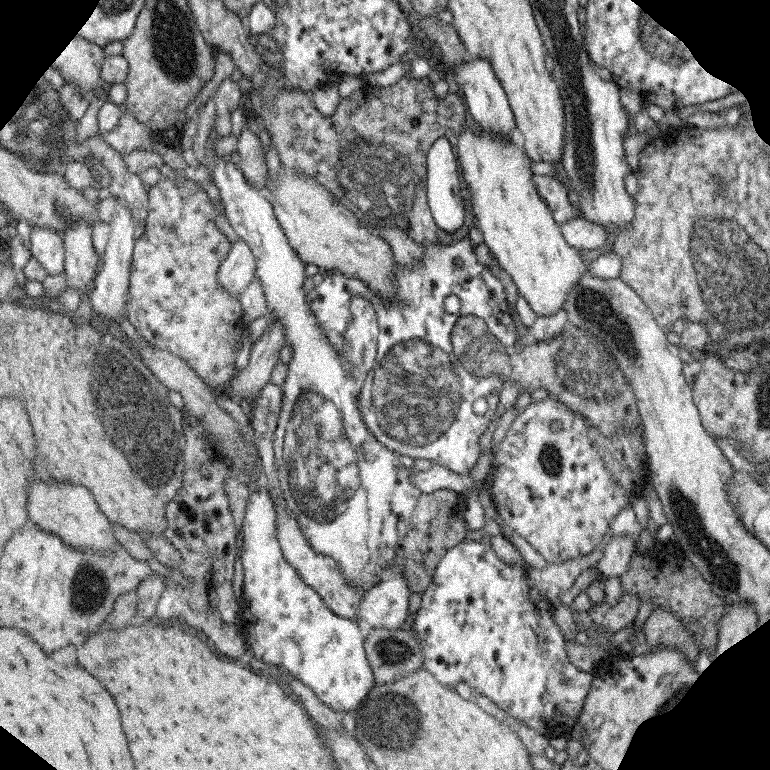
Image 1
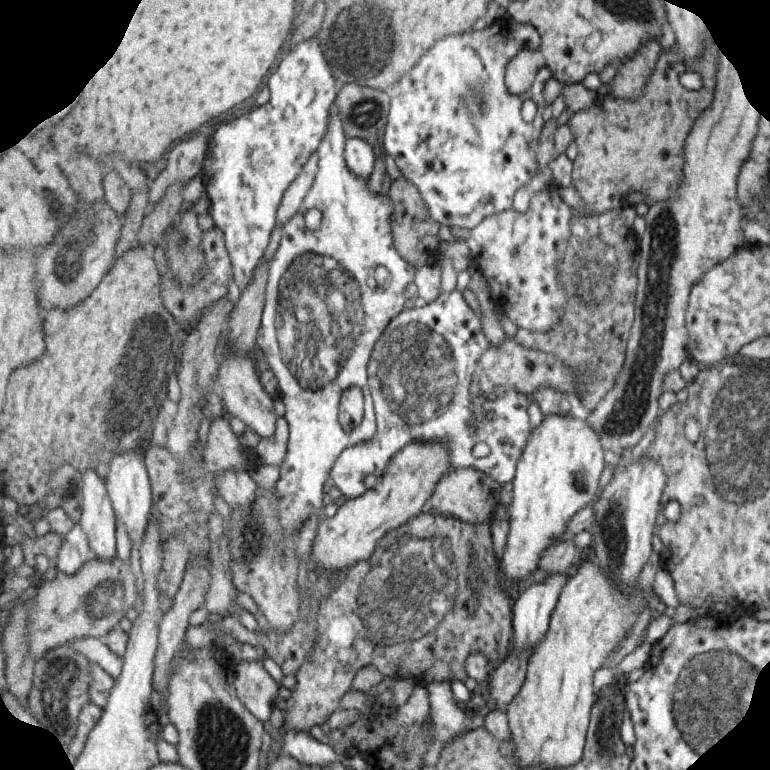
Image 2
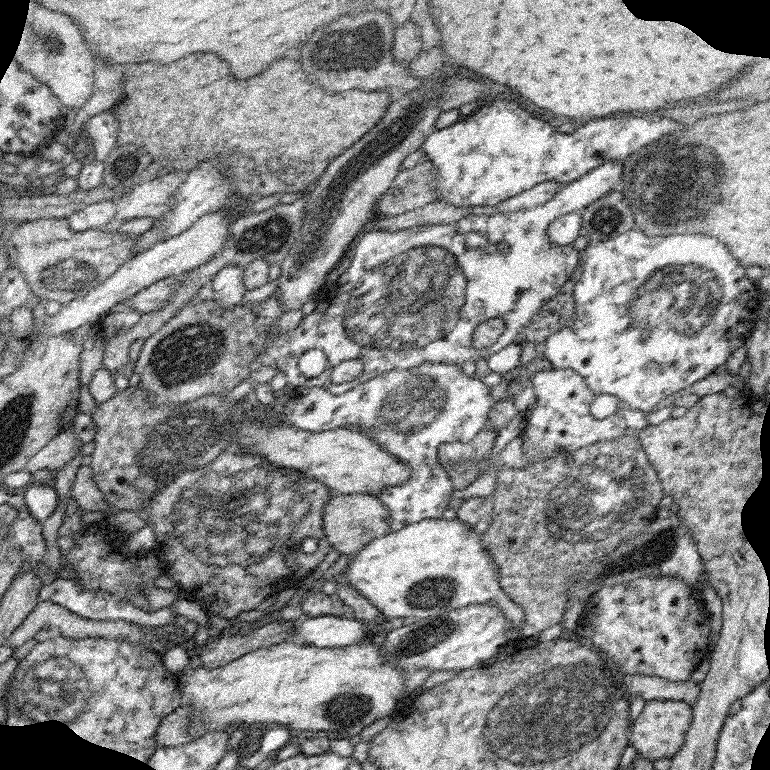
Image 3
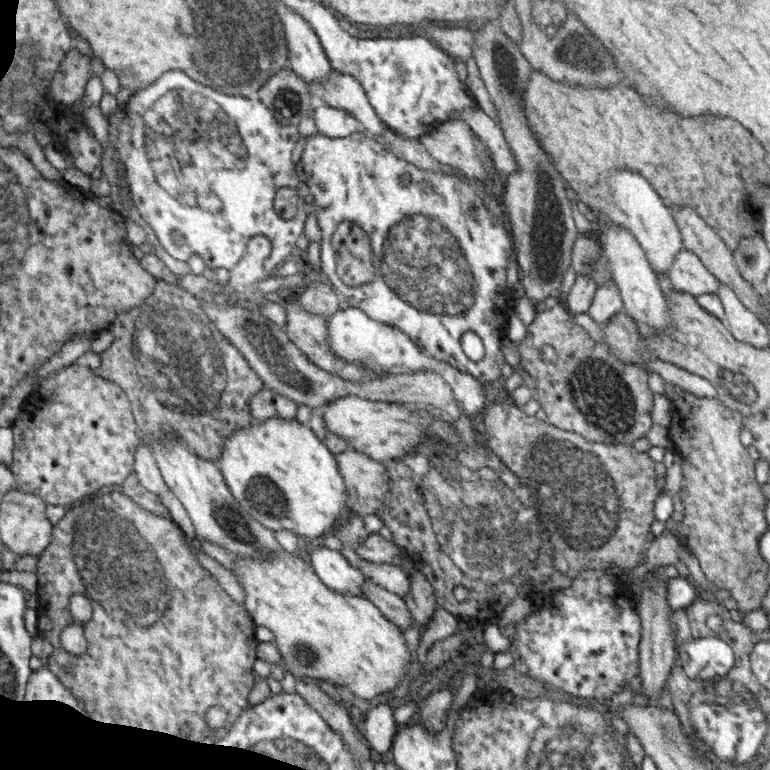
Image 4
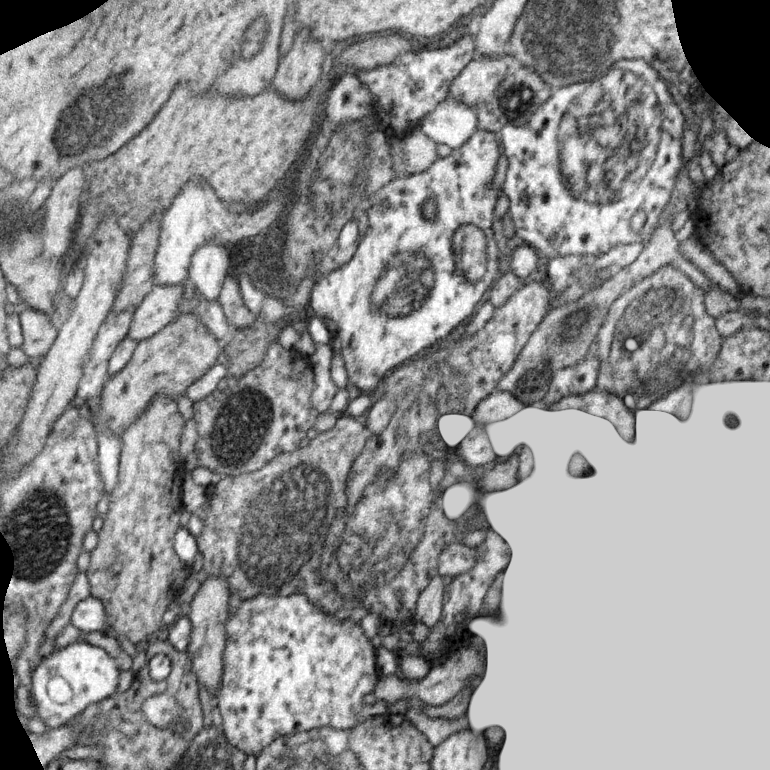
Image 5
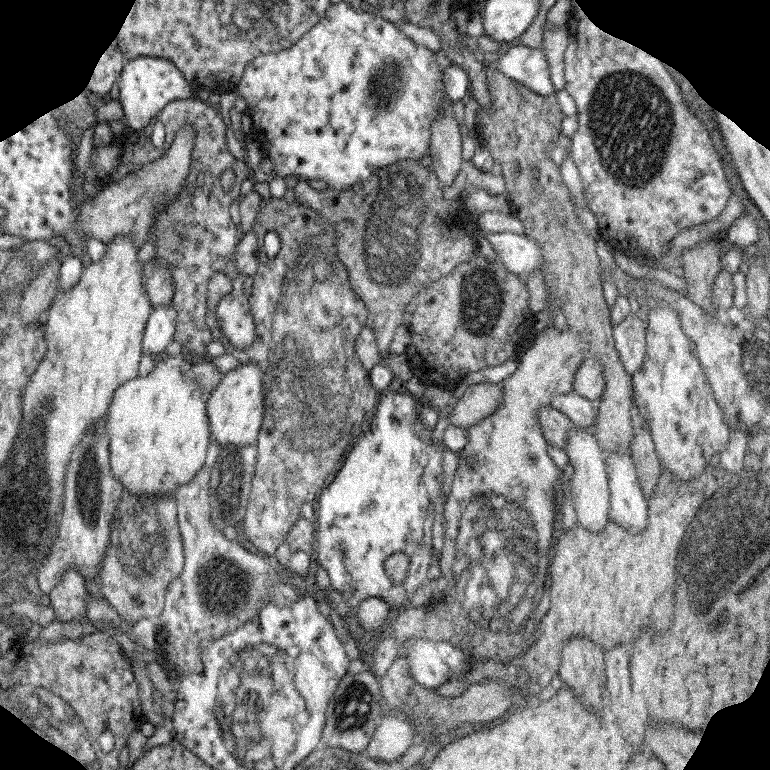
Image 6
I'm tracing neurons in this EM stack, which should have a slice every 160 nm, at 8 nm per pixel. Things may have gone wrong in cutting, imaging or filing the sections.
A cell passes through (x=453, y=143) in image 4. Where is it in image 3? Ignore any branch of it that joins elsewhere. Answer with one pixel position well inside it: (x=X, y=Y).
(x=415, y=188)

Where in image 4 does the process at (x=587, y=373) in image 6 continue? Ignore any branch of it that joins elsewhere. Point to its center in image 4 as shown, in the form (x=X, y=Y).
(x=687, y=275)

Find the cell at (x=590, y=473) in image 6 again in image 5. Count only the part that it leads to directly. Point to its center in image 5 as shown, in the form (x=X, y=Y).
(x=208, y=273)

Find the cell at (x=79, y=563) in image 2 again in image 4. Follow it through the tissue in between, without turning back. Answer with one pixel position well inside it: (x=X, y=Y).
(x=746, y=329)

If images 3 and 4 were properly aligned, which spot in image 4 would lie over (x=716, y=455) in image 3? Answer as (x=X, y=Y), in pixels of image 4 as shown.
(x=90, y=263)

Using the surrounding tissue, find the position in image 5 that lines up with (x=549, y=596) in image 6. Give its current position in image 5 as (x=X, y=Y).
(x=301, y=124)

